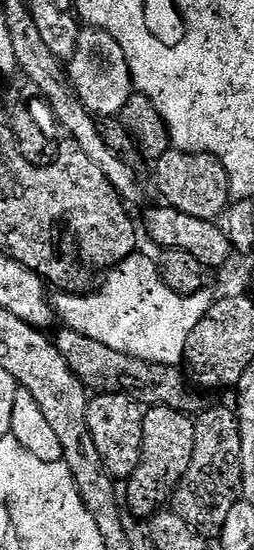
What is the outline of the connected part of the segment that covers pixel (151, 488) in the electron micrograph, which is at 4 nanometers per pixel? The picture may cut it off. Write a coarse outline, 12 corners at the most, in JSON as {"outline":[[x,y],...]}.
{"outline":[[149,407],[126,508],[148,522],[194,458],[196,421]]}

